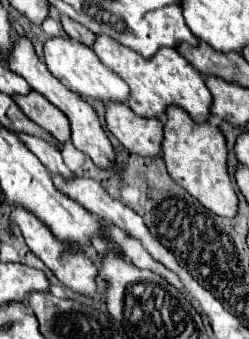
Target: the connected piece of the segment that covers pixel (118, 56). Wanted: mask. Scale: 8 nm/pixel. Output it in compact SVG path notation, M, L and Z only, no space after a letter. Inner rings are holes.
M100 35L96 37L92 49L104 65L108 65L128 83L130 97L126 105L132 107L136 115L160 117L168 105L178 105L188 111L194 121L206 121L210 117L212 95L204 83L204 77L174 47L160 47L160 51L152 55L152 59L144 59L140 53L124 47L122 43L116 43L112 37Z

